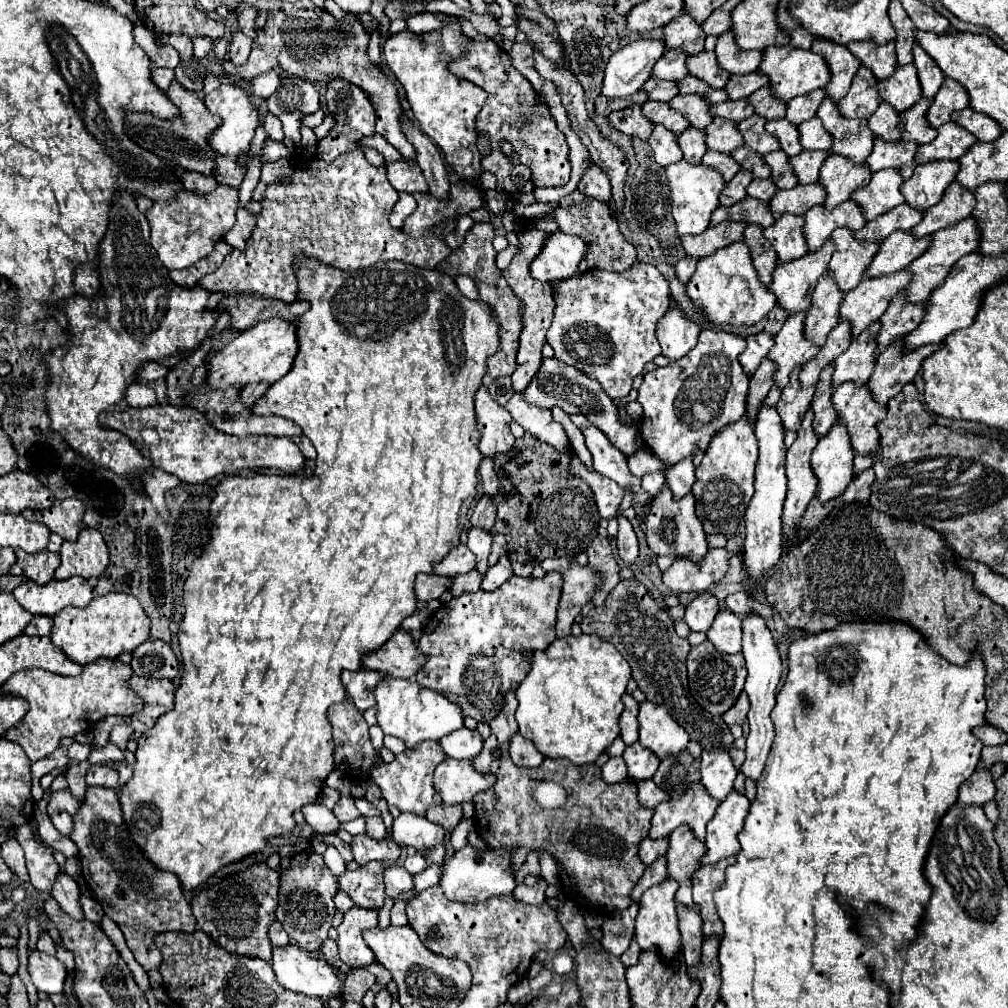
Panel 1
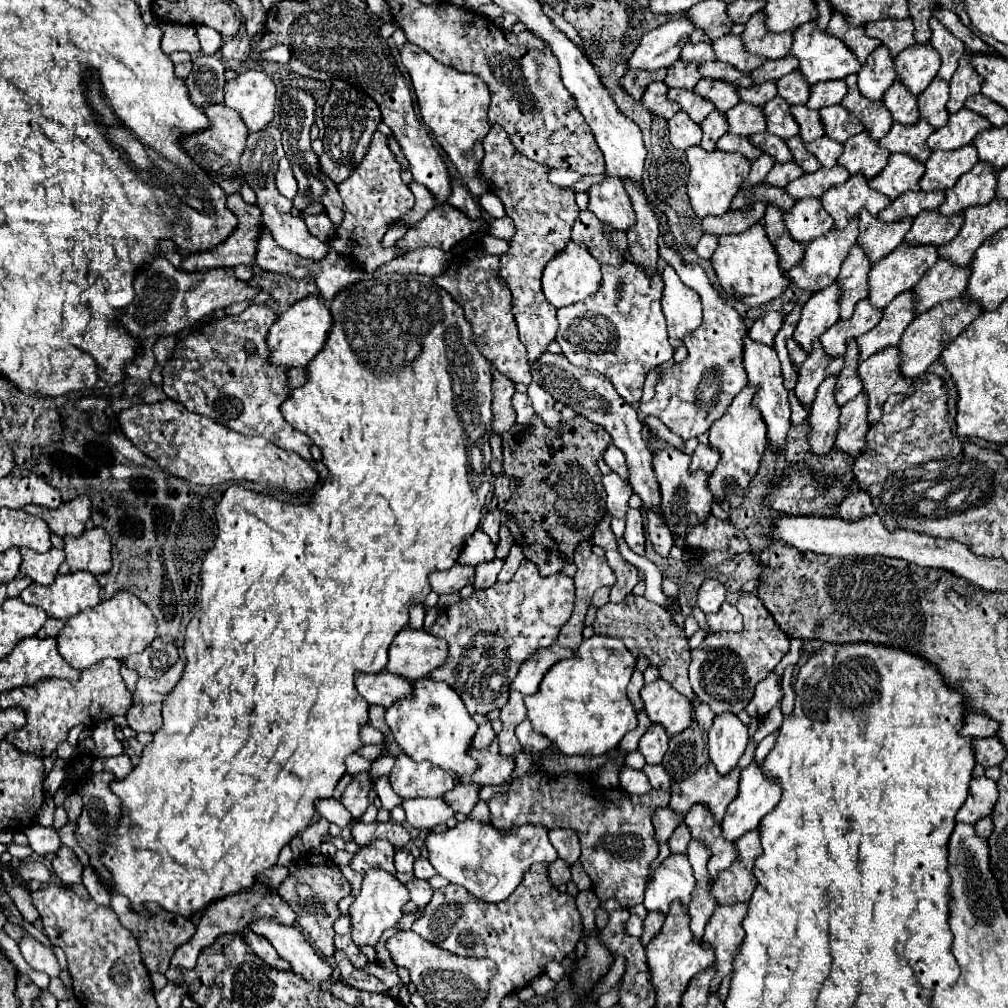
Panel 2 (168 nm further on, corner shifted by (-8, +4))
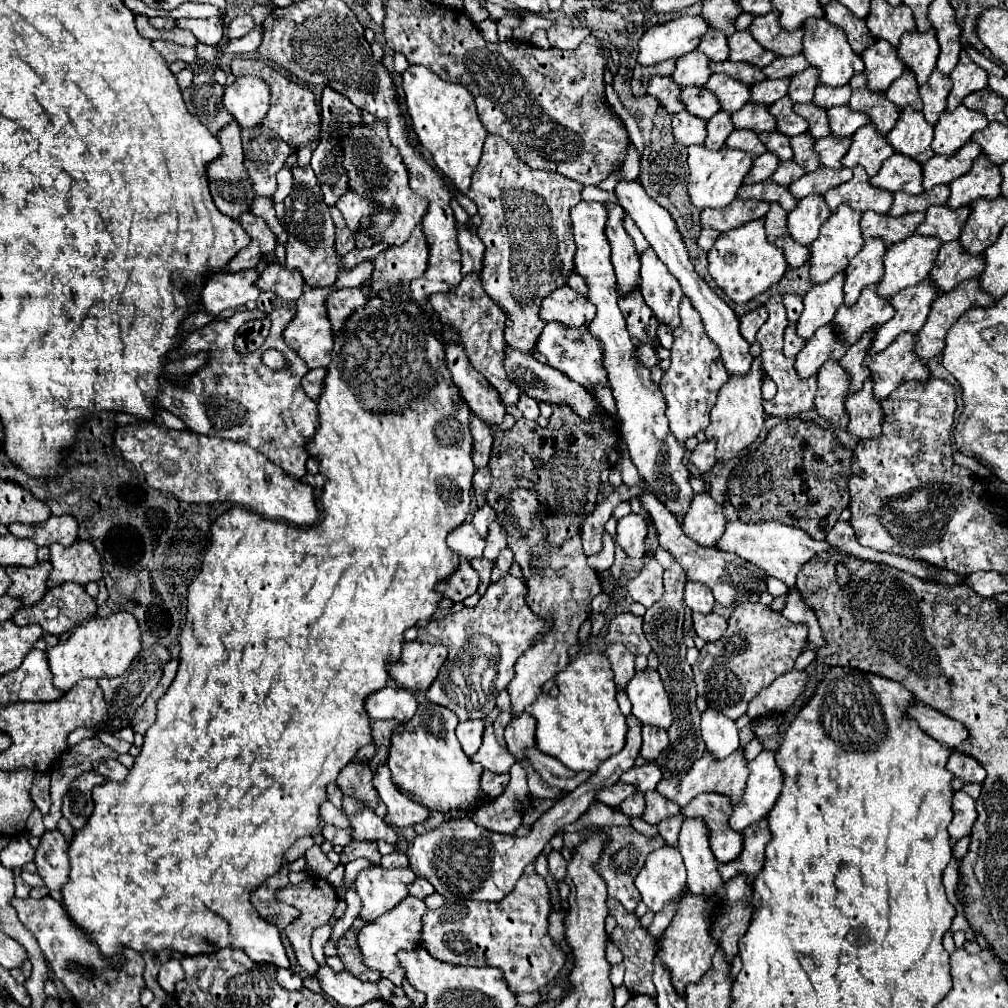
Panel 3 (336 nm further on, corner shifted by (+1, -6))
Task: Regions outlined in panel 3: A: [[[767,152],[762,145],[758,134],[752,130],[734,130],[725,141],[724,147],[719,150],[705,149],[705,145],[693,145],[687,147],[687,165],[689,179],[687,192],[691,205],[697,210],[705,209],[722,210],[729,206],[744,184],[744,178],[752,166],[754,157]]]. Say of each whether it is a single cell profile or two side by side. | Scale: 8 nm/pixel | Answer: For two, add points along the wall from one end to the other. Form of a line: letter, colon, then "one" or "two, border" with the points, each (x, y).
A: two, border (724, 147), (749, 151), (754, 156)

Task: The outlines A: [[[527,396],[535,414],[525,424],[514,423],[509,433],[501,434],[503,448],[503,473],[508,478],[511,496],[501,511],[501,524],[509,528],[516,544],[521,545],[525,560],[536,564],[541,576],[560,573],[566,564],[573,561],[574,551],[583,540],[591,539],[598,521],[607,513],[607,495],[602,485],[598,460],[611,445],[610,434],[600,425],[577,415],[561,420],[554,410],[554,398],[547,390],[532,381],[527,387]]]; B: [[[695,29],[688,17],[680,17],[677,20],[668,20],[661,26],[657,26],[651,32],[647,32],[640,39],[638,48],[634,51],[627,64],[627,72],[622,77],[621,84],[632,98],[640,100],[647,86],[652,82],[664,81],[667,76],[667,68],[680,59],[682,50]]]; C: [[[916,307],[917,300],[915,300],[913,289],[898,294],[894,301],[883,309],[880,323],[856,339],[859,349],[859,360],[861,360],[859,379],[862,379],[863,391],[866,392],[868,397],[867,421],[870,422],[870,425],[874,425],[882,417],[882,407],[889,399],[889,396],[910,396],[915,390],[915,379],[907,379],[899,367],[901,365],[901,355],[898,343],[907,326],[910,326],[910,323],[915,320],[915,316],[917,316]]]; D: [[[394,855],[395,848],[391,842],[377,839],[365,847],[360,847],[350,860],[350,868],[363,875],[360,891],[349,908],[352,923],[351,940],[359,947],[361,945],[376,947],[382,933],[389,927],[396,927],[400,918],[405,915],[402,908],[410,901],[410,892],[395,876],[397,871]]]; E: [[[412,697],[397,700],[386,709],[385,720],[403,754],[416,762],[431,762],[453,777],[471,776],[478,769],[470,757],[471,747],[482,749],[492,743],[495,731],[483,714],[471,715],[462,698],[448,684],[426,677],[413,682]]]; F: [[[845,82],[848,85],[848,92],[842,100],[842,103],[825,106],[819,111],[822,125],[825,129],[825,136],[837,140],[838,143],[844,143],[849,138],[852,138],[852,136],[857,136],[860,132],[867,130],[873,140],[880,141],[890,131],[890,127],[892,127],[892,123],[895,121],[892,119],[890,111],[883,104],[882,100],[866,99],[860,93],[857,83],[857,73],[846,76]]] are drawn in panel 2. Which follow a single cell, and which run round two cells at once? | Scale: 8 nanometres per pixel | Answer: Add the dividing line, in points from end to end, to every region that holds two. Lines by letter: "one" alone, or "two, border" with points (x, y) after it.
A: two, border (535, 413), (548, 427), (556, 427), (561, 420)
B: two, border (666, 68), (660, 67), (653, 71), (628, 70)
C: two, border (897, 346), (890, 345), (880, 349), (861, 361)
D: two, border (363, 875), (371, 868), (387, 870), (394, 875)
E: two, border (471, 715), (471, 719), (476, 724), (476, 730), (471, 739), (471, 746)
F: two, border (840, 105), (855, 115), (863, 123), (865, 129)

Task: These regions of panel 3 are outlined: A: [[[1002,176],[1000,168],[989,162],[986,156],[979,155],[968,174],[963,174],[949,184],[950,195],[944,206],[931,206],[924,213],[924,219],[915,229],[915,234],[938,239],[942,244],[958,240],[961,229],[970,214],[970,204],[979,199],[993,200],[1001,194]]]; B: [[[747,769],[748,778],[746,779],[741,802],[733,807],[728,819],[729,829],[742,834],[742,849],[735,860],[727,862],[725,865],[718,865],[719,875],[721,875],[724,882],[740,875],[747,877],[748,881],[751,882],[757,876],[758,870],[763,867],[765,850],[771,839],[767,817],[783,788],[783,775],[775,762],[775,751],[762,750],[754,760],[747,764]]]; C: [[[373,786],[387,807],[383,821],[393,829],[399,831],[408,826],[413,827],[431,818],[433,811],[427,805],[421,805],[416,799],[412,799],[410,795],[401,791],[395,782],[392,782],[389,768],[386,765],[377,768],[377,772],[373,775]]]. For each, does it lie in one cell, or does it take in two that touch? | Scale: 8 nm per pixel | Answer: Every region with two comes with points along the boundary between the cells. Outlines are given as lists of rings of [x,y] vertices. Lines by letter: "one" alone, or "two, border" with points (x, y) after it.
A: two, border (944, 205), (951, 209), (965, 205), (969, 206)
B: two, border (766, 817), (762, 817), (739, 832)
C: one

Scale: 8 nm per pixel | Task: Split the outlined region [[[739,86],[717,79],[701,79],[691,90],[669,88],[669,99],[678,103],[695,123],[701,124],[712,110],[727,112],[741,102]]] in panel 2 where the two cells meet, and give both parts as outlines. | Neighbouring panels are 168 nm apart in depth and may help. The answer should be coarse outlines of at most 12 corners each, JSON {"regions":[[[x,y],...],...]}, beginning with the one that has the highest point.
{"regions":[[[701,79],[693,88],[715,110],[727,112],[741,102],[739,86]],[[669,88],[678,103],[695,123],[715,110],[710,100],[694,89]]]}

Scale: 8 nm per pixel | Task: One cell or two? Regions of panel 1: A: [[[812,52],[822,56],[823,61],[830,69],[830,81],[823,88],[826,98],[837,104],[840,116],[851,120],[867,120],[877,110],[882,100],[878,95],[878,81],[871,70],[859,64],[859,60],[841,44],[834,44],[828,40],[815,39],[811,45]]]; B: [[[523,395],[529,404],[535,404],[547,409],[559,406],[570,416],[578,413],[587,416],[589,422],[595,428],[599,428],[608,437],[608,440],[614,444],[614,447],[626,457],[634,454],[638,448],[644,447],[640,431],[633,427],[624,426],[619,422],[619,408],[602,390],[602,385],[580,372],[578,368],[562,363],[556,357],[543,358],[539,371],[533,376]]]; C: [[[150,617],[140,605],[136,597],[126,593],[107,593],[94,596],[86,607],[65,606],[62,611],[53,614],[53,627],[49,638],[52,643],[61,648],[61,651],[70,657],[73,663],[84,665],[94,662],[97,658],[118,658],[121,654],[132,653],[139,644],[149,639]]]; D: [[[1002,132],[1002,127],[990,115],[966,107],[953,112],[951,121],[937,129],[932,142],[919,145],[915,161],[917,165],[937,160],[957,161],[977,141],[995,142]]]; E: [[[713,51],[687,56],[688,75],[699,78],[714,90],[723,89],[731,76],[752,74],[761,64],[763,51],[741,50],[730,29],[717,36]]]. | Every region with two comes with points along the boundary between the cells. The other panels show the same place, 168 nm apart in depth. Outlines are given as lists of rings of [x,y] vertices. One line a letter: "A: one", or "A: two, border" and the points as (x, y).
A: two, border (860, 64), (853, 75), (849, 89), (837, 103)
B: one
C: one
D: two, border (950, 121), (965, 128), (977, 140)
E: two, border (713, 50), (716, 64), (731, 75)

